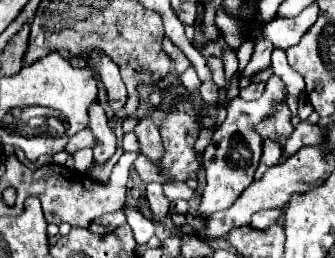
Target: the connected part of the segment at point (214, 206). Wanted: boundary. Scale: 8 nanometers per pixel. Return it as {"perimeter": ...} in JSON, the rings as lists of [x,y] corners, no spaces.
{"perimeter":[[[272,75],[266,83],[266,91],[260,99],[256,101],[244,101],[240,97],[234,97],[228,105],[226,105],[226,119],[220,127],[216,127],[212,141],[208,143],[206,151],[204,151],[204,169],[206,169],[206,189],[202,193],[202,201],[200,201],[200,213],[202,219],[206,221],[212,213],[224,211],[226,207],[230,207],[240,193],[254,181],[254,171],[258,167],[260,155],[262,155],[262,139],[256,133],[256,123],[264,121],[264,117],[270,115],[270,111],[276,111],[278,105],[284,103],[286,97],[286,83]]]}

